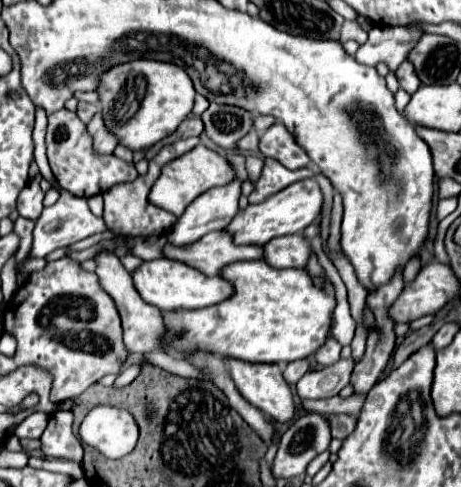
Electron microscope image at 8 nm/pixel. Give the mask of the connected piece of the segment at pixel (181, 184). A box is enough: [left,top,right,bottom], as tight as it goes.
[148,144,236,216]

